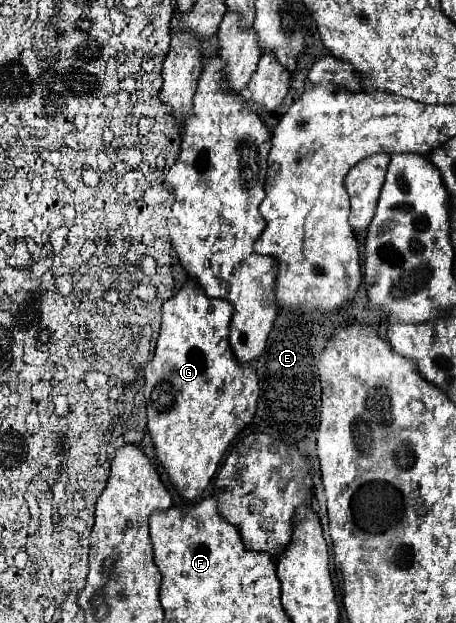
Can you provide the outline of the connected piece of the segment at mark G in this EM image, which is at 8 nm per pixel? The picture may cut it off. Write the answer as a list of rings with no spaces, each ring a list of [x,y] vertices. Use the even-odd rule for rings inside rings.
[[[188,281],[174,297],[162,305],[162,327],[154,359],[144,369],[144,395],[148,411],[148,431],[154,443],[156,459],[168,473],[170,483],[186,501],[198,501],[212,481],[220,459],[232,439],[252,421],[258,403],[258,375],[250,365],[240,365],[228,345],[228,323],[232,305],[222,299],[210,299],[204,291]]]

